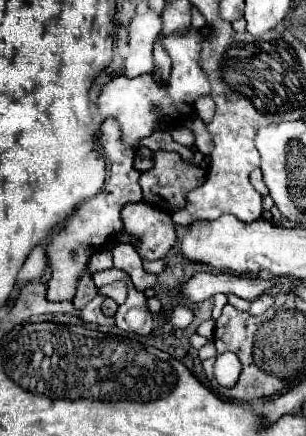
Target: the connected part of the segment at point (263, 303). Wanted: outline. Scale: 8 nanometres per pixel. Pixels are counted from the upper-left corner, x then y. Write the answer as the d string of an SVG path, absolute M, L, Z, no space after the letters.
M261 294L257 300L251 302L249 312L251 312L251 314L263 314L271 304L273 304L273 296L269 296L269 294Z

